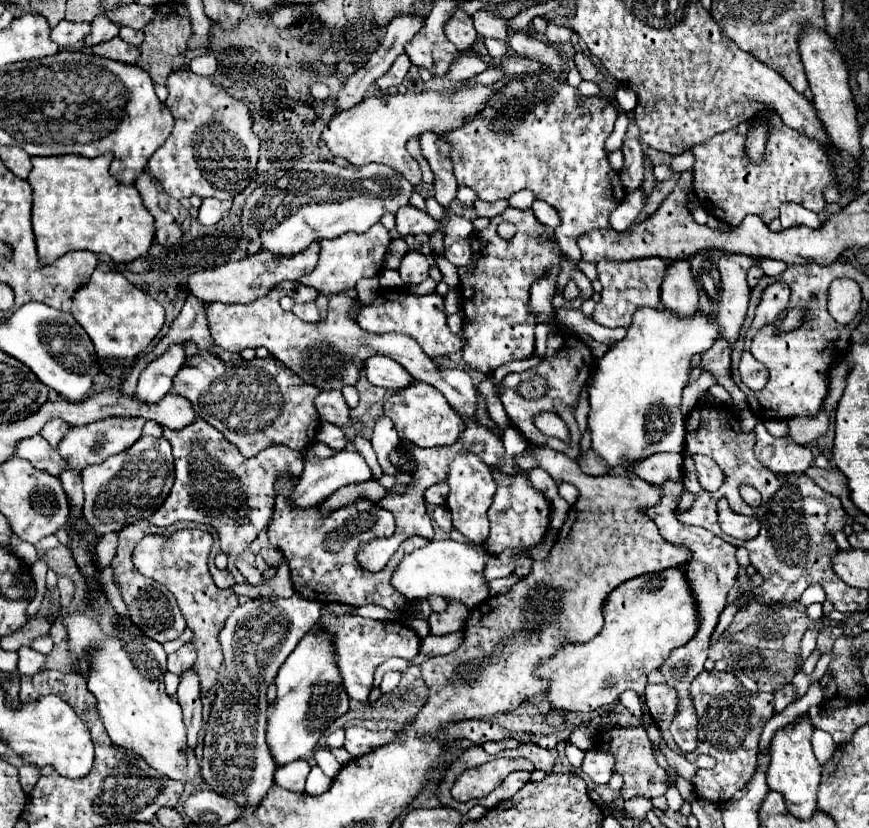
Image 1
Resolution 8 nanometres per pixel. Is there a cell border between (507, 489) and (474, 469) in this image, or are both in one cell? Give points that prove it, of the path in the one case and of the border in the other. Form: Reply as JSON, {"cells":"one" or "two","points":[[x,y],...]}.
{"cells":"two","points":[[484,545],[489,536],[487,511],[492,505],[497,488],[496,481],[492,476],[492,468]]}

